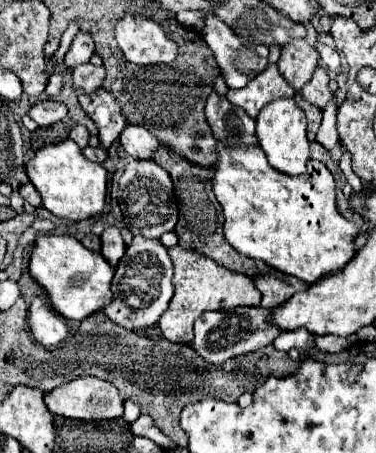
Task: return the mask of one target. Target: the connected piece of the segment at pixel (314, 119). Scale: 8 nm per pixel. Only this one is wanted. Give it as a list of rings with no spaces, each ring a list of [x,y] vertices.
[[[297,101],[297,105],[305,111],[307,115],[307,121],[309,121],[309,127],[307,127],[307,135],[309,135],[309,141],[315,141],[315,135],[317,135],[317,129],[321,125],[321,117],[323,117],[323,111],[319,111],[317,105],[311,105],[309,101]]]

